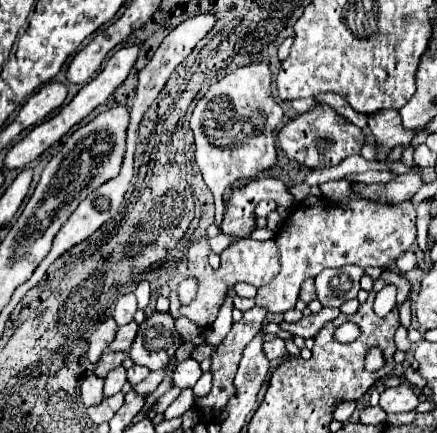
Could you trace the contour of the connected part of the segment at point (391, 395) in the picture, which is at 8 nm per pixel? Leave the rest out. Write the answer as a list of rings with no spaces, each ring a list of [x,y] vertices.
[[[407,385],[385,389],[379,399],[379,407],[385,413],[407,413],[407,411],[413,411],[417,405],[419,405],[419,399]]]

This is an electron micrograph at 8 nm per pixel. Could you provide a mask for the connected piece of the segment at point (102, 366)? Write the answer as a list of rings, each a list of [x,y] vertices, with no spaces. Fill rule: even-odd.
[[[107,351],[105,355],[101,355],[97,367],[95,367],[95,375],[97,377],[107,377],[109,371],[113,371],[115,367],[119,367],[123,361],[127,359],[127,353],[111,353]]]

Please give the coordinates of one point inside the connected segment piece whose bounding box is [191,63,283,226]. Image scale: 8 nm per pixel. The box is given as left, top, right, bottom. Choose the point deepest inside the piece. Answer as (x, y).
(233, 122)

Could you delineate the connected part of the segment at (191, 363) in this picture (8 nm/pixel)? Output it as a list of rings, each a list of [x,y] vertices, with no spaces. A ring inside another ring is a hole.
[[[187,359],[187,361],[177,365],[177,369],[173,373],[173,381],[175,381],[175,385],[179,389],[191,389],[199,381],[201,373],[203,371],[201,371],[199,363],[195,359]]]

